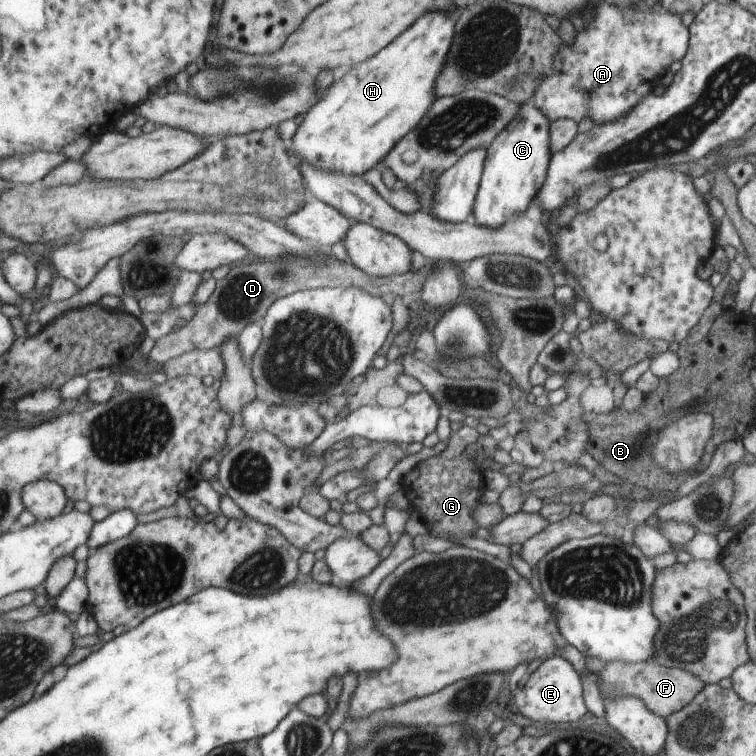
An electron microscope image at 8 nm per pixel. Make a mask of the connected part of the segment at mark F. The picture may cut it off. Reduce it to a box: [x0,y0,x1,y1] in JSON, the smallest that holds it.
[592,661,705,718]

